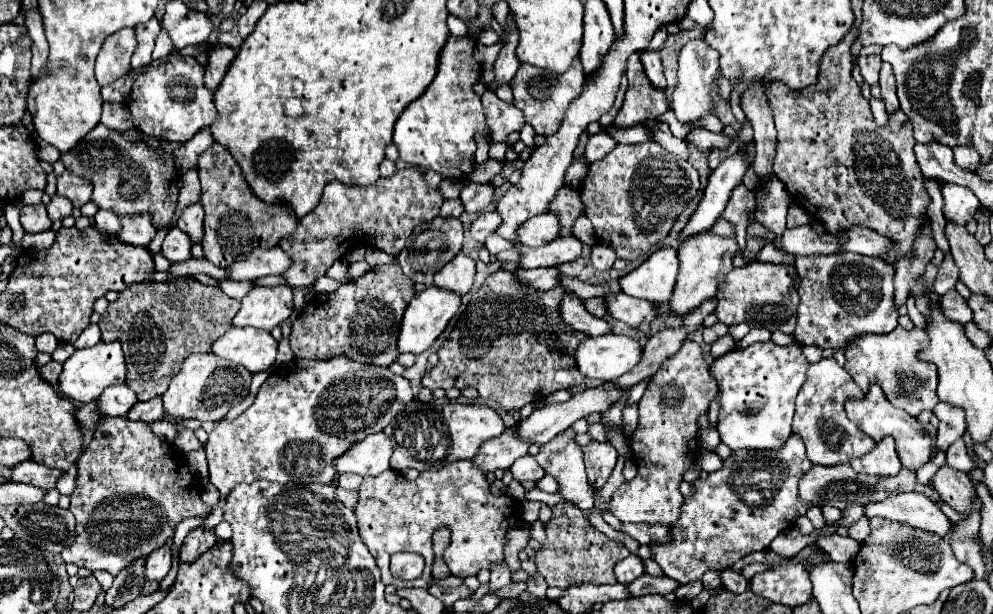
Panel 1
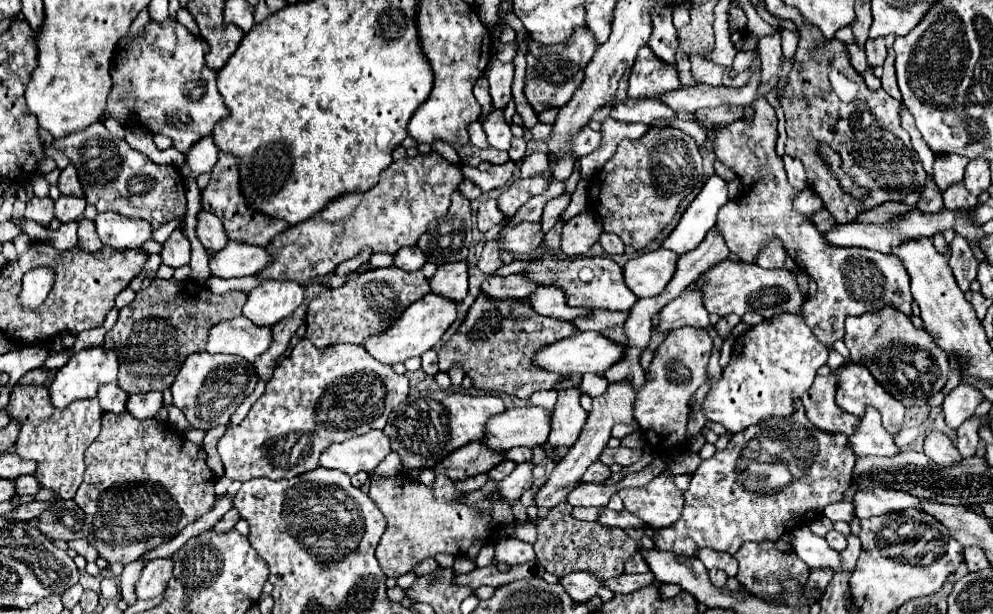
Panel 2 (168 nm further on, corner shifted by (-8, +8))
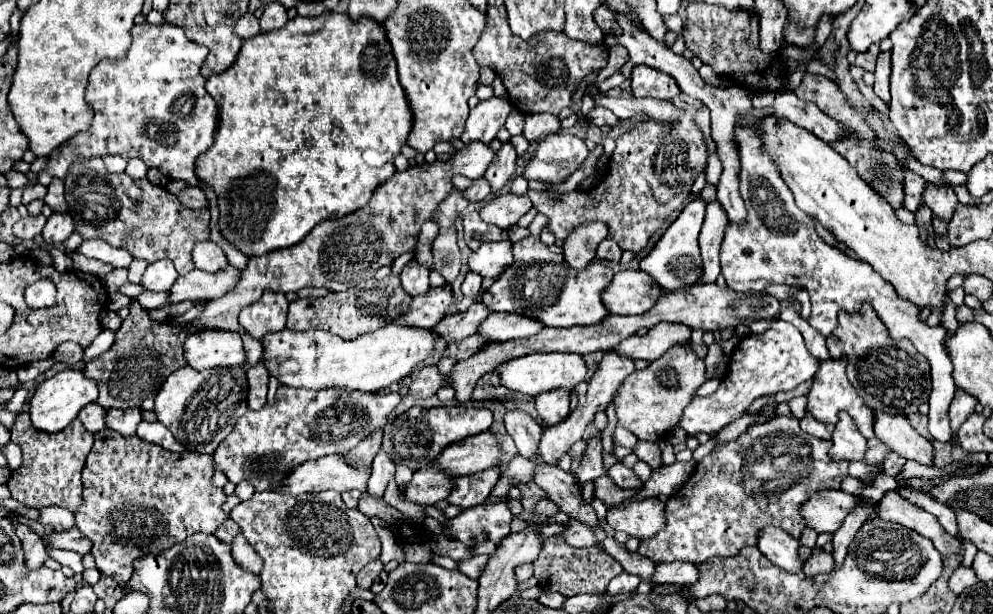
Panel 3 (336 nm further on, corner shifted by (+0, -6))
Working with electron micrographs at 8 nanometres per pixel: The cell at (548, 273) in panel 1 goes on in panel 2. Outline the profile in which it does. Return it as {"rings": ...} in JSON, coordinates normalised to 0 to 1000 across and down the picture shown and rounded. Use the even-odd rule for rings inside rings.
{"rings":[[[513,446],[513,450],[509,450],[509,453],[492,450],[492,453],[484,463],[484,476],[486,476],[490,485],[496,485],[496,489],[529,485],[529,482],[533,482],[539,469],[541,469],[541,463],[535,463],[535,456],[531,456],[531,450],[527,450],[527,446]]]}

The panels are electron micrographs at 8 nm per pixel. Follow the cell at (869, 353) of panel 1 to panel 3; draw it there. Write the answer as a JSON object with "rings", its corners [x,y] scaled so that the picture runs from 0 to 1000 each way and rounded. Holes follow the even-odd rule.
{"rings":[[[869,495],[863,511],[845,508],[845,531],[833,550],[833,567],[839,583],[853,583],[853,616],[875,664],[915,678],[936,651],[938,609],[934,583],[930,583],[915,554],[899,554],[875,495]]]}

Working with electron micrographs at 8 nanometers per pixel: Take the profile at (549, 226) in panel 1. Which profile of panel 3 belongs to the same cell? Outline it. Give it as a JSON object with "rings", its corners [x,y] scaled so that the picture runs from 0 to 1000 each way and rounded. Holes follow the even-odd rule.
{"rings":[[[515,391],[486,394],[486,401],[472,417],[472,440],[482,443],[488,453],[503,453],[511,433],[515,433]]]}

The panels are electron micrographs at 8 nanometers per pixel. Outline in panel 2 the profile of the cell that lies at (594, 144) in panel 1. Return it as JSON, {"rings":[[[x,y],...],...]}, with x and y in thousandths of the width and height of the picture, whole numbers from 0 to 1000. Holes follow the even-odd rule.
{"rings":[[[589,205],[573,235],[575,235],[575,248],[581,257],[591,254],[605,235],[605,215],[597,215],[593,205]]]}

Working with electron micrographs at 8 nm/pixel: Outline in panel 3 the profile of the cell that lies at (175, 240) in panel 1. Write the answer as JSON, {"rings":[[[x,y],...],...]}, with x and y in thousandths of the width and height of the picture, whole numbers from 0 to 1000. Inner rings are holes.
{"rings":[[[160,423],[160,427],[154,427],[148,433],[148,440],[142,453],[142,463],[154,476],[168,476],[176,463],[178,450],[180,446],[178,446],[176,433],[172,433],[172,427]]]}

